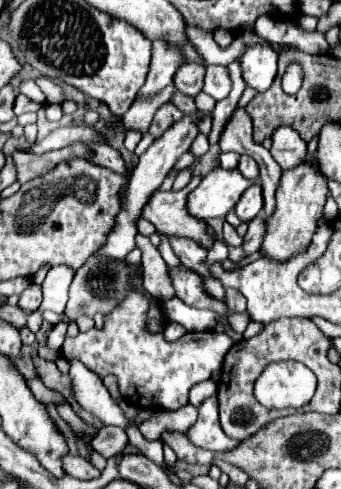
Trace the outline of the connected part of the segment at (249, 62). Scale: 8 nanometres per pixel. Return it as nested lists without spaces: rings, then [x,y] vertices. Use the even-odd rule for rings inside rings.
[[[255,44],[241,56],[243,80],[257,92],[265,92],[277,76],[277,52],[269,44]]]

